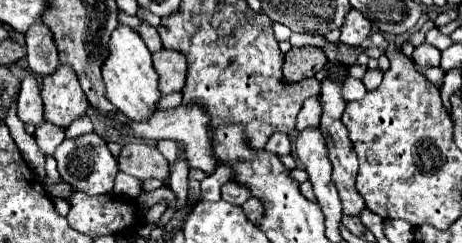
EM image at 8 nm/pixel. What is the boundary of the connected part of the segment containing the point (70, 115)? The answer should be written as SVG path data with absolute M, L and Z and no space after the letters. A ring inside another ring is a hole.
M60 65L56 73L46 75L42 81L44 119L58 127L68 127L74 119L86 115L86 97L74 75L74 69Z

